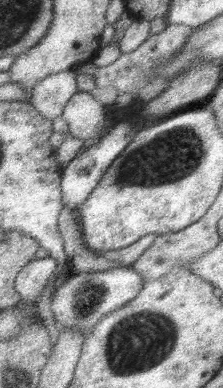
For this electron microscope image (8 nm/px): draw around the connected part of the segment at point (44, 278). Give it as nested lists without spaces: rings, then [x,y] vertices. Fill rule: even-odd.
[[[40,258],[40,260],[34,260],[30,262],[18,276],[16,280],[16,290],[22,294],[24,300],[38,300],[38,296],[44,292],[46,284],[50,280],[56,278],[56,272],[58,272],[60,262],[56,258]]]

